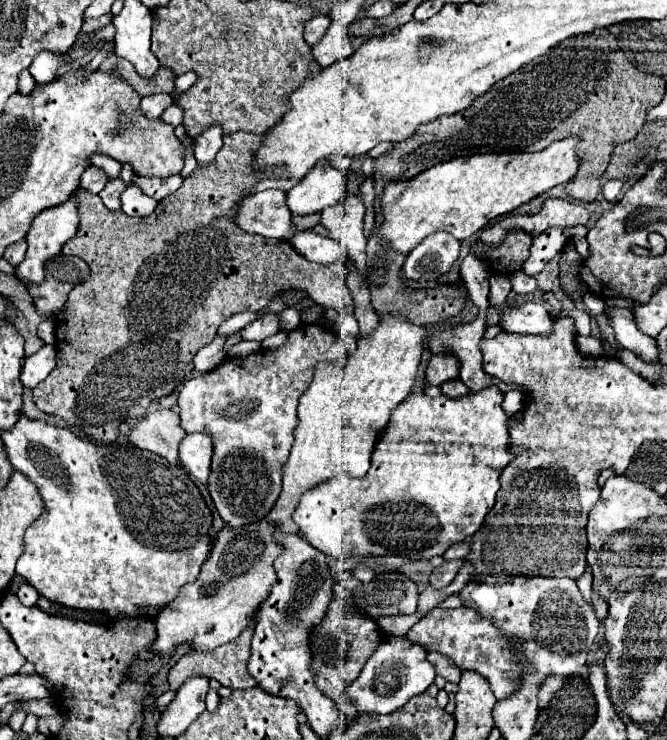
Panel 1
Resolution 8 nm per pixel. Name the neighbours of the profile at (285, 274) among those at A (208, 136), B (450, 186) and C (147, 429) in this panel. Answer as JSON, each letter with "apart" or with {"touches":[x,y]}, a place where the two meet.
{"A":{"touches":[216,154]},"B":"apart","C":{"touches":[139,417]}}

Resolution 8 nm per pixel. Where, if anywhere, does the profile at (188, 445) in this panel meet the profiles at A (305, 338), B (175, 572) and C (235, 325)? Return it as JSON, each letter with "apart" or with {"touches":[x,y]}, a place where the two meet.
{"A":{"touches":[213,449]},"B":{"touches":[183,467]},"C":"apart"}

